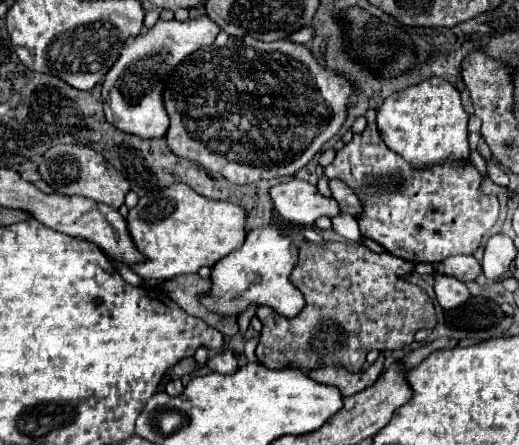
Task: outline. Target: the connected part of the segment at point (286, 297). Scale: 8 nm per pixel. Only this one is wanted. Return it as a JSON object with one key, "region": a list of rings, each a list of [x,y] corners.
{"region":[[[274,222],[252,230],[242,248],[220,258],[220,262],[212,266],[212,286],[210,292],[200,298],[200,304],[222,316],[240,316],[248,306],[268,306],[284,318],[294,318],[304,308],[304,296],[290,282],[290,272],[298,262],[298,244],[302,238],[302,234],[284,236]]]}

